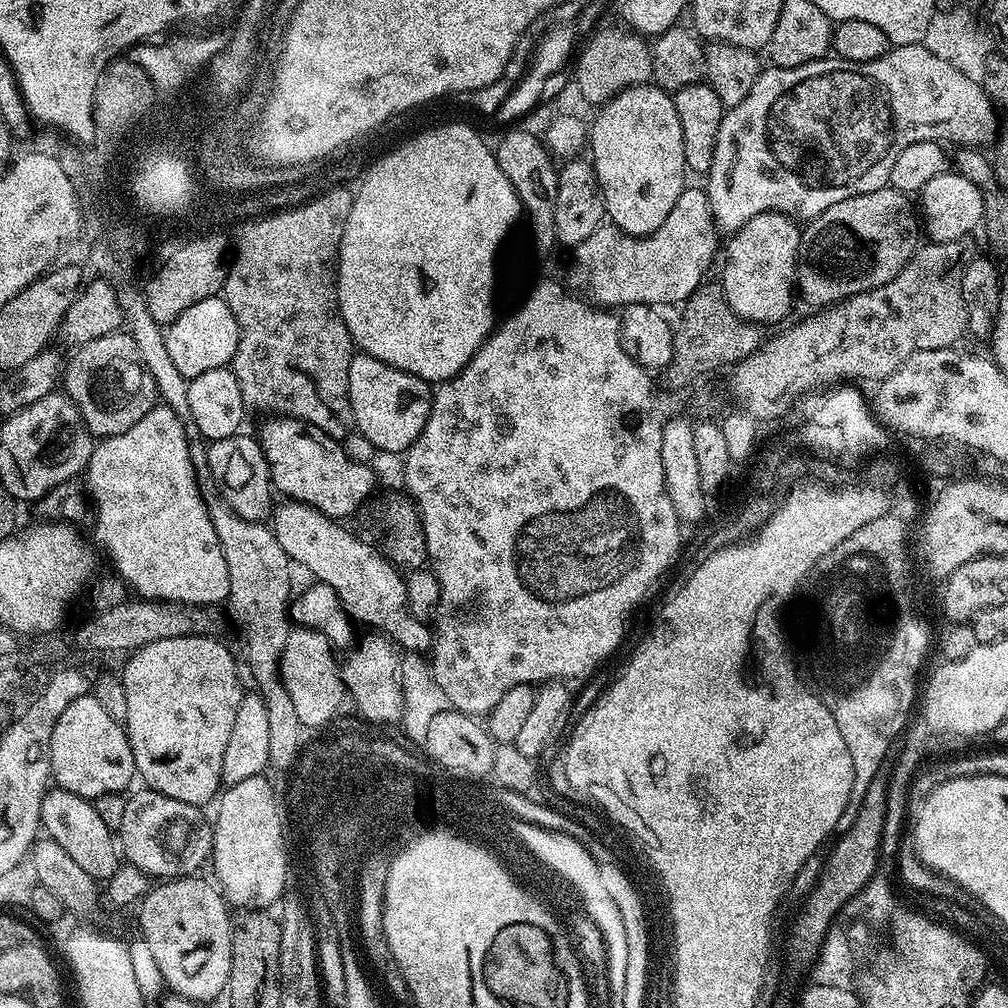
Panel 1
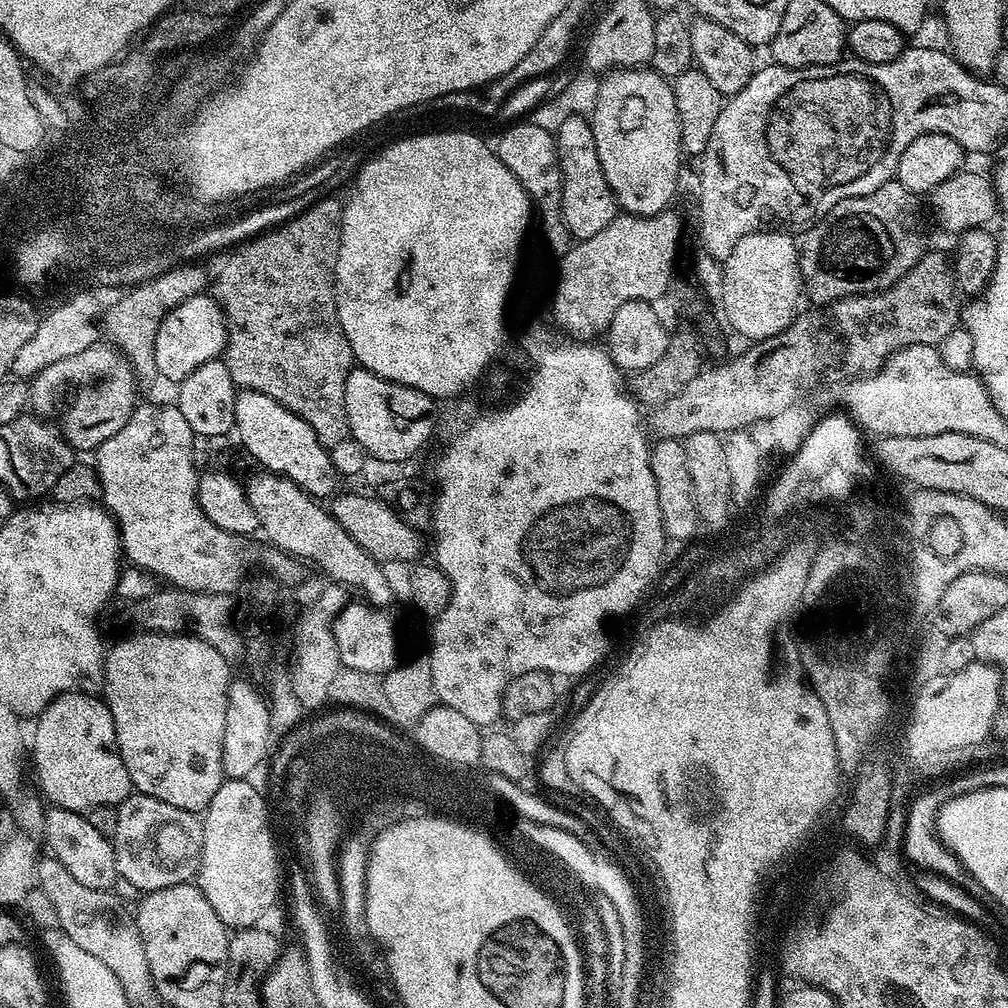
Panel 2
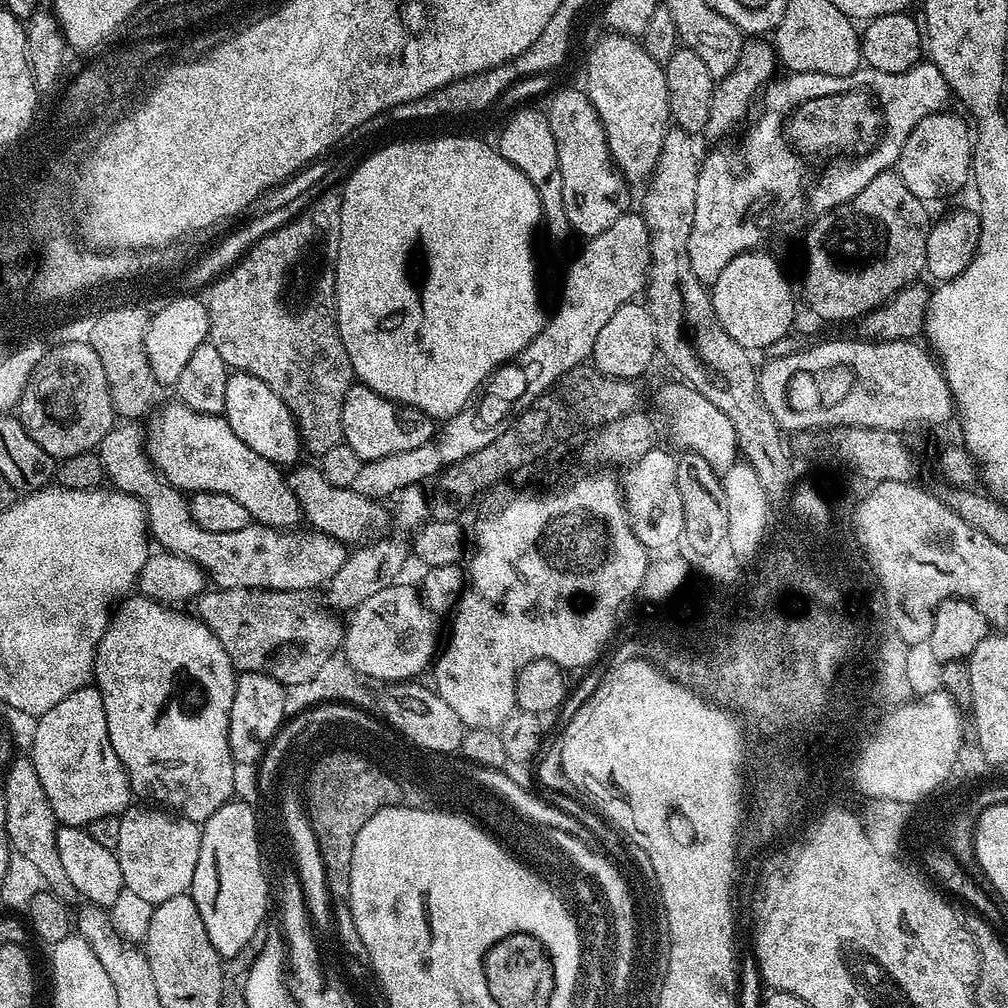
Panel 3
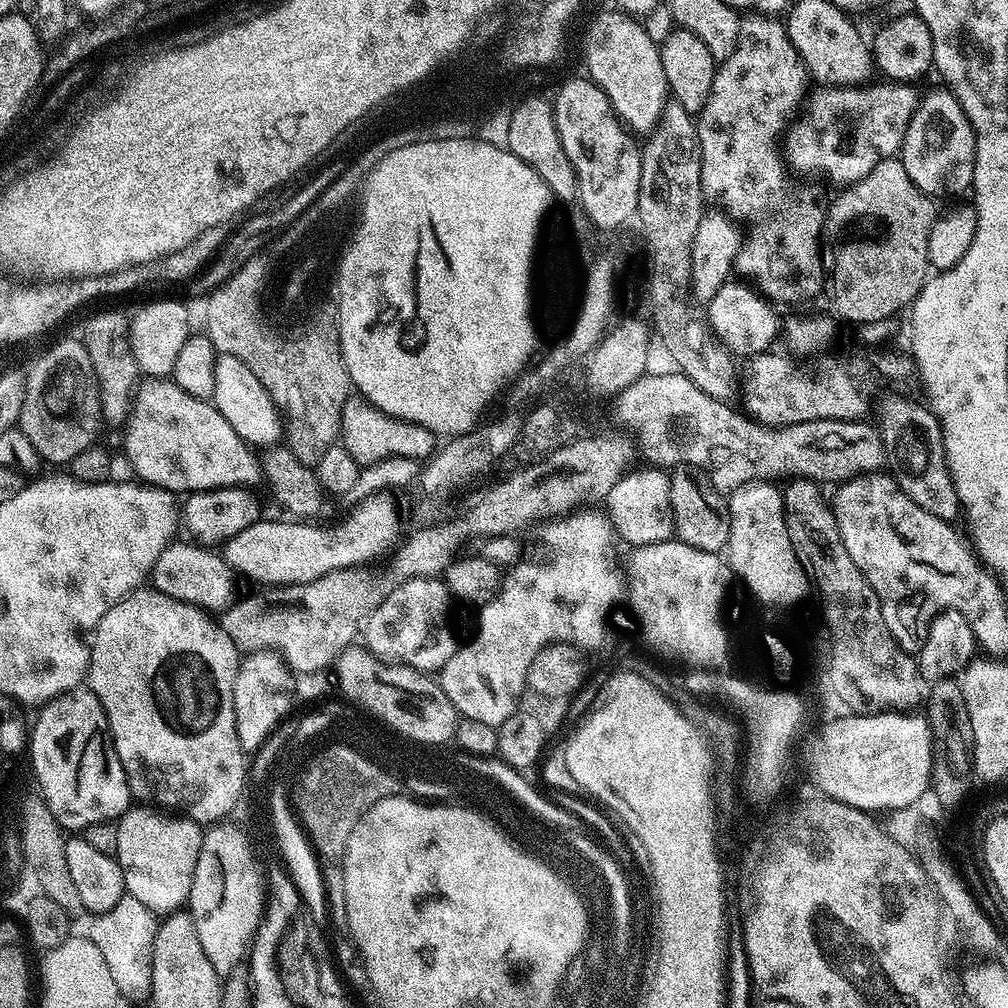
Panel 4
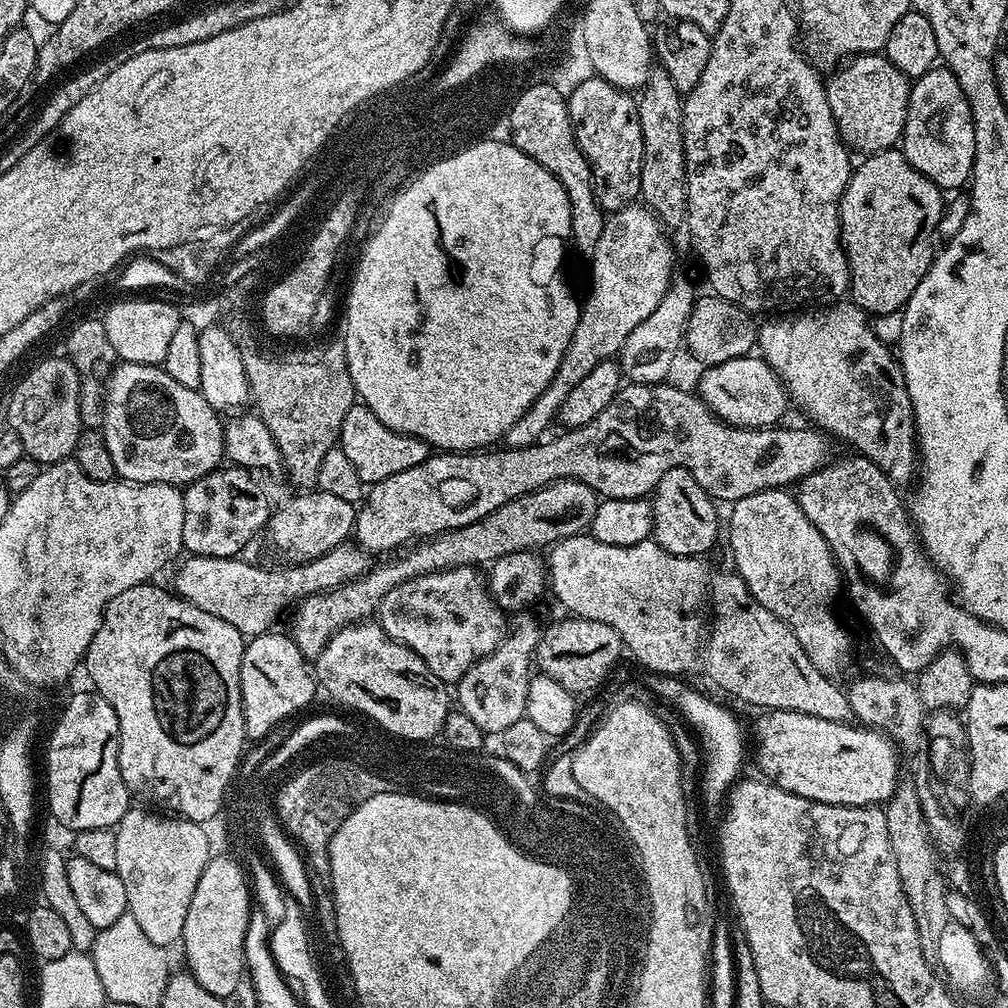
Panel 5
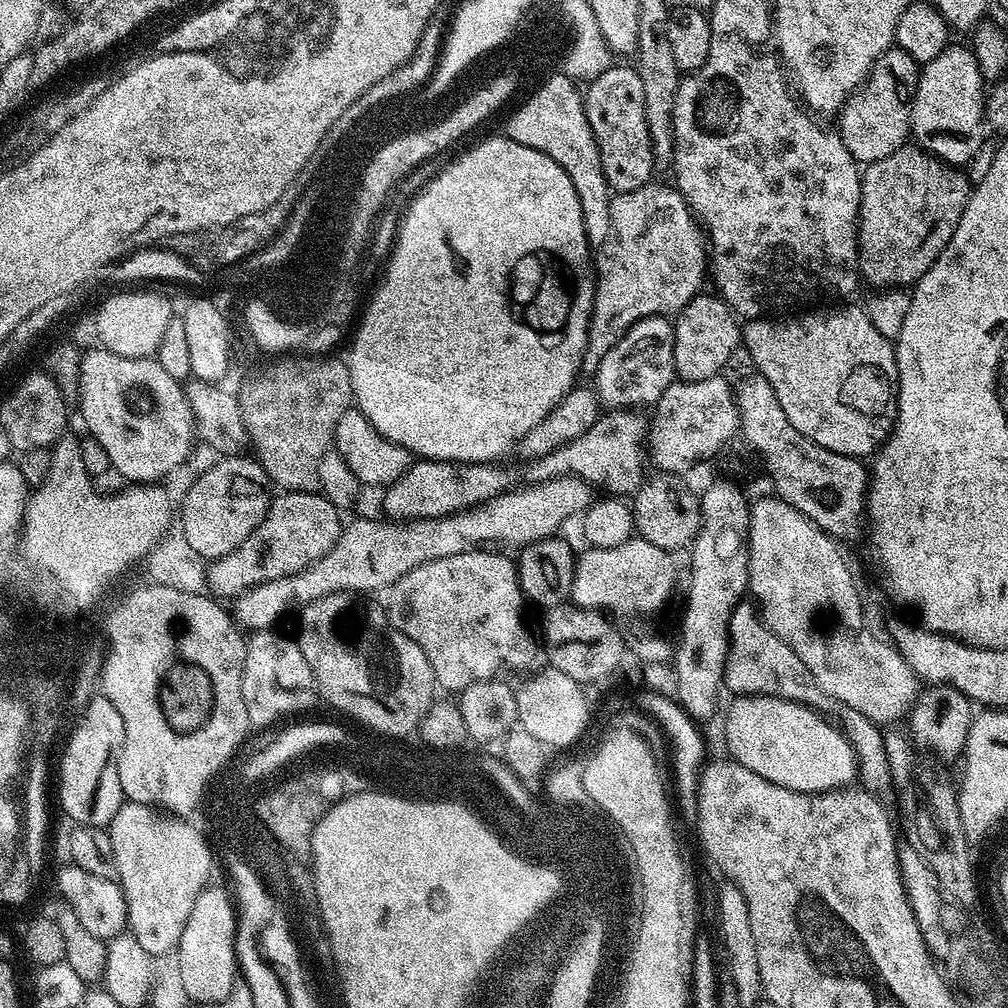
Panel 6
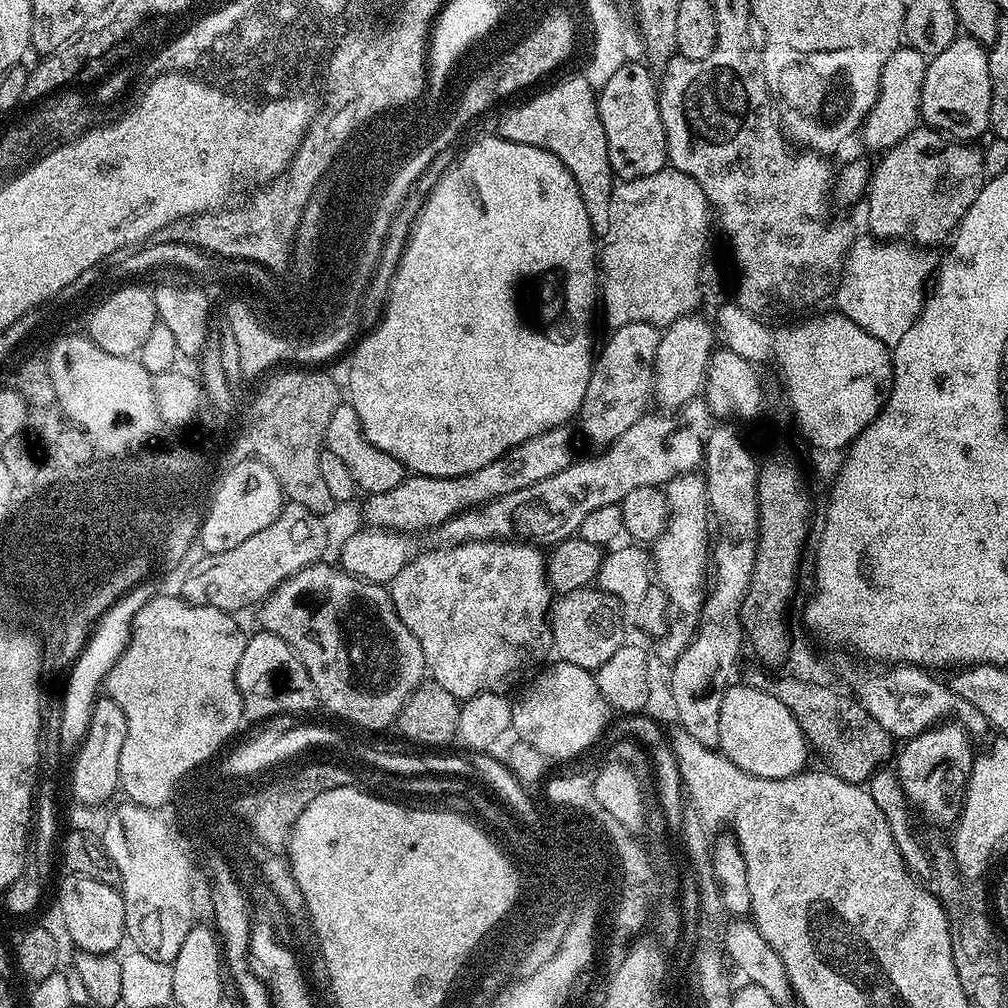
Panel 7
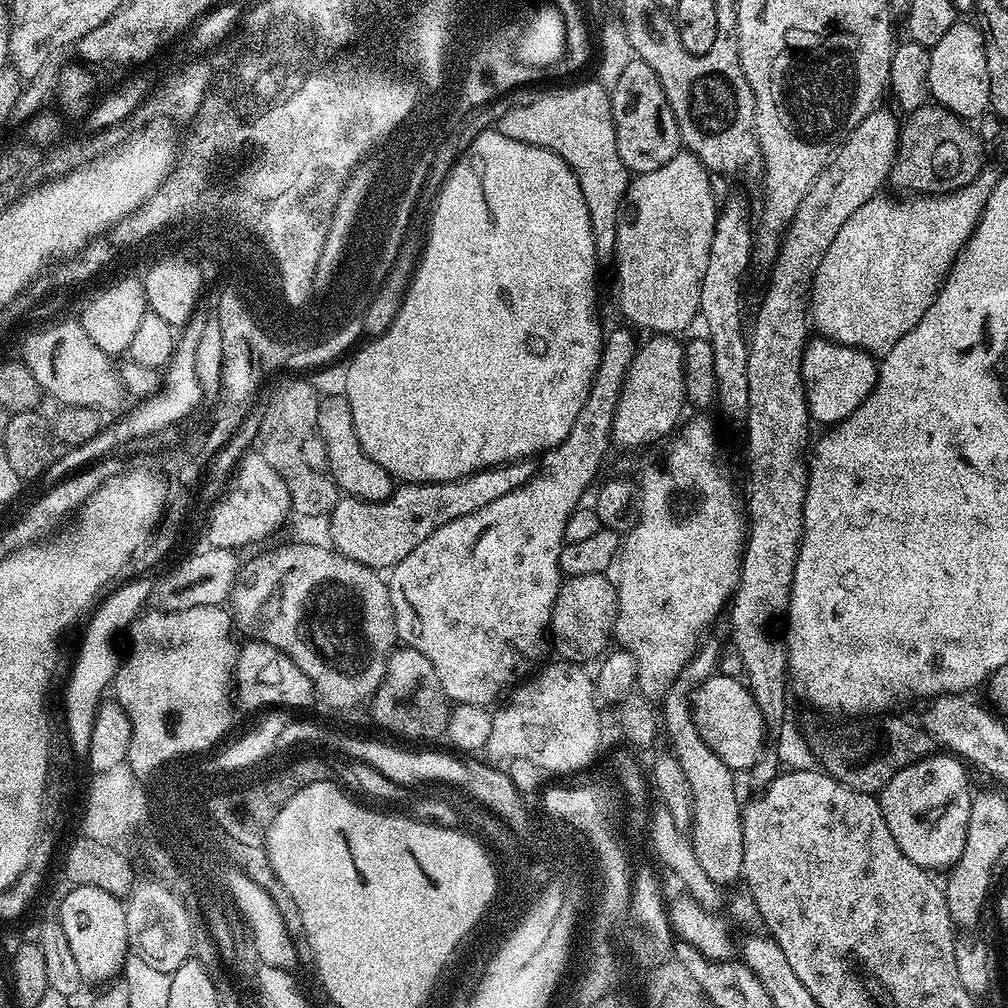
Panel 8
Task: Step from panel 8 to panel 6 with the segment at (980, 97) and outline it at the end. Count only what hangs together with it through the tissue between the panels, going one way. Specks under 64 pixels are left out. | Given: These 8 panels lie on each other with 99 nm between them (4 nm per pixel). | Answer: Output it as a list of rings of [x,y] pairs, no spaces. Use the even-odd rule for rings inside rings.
[[[949,46],[938,54],[930,63],[923,65],[918,78],[918,90],[912,103],[911,139],[925,152],[944,160],[953,166],[968,166],[980,152],[984,144],[986,121],[984,118],[984,102],[986,99],[986,81],[982,78],[982,70],[976,61],[976,55],[971,47],[955,48]]]

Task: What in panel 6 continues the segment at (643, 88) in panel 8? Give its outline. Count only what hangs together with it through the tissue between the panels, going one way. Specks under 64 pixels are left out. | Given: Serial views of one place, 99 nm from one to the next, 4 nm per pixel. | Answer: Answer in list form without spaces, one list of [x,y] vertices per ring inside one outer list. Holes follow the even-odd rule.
[[[624,64],[611,66],[595,77],[583,93],[586,118],[598,142],[602,170],[613,193],[638,190],[653,183],[652,168],[657,167],[652,153],[650,130],[646,126],[646,102],[642,91],[642,78],[635,67]]]

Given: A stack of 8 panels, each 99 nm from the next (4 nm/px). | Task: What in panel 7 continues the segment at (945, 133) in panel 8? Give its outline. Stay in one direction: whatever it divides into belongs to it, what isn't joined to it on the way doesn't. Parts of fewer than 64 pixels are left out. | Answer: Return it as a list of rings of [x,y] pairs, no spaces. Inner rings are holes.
[[[918,126],[898,146],[888,149],[870,172],[868,181],[868,228],[881,242],[896,242],[903,238],[916,246],[943,245],[960,227],[960,219],[970,210],[974,198],[984,189],[984,156],[968,142],[957,142],[933,128]]]

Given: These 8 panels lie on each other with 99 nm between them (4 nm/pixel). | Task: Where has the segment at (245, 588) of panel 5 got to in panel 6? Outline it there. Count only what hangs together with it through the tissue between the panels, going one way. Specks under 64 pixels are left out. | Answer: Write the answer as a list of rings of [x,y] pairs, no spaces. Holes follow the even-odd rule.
[[[559,476],[541,484],[517,486],[510,492],[504,492],[501,496],[490,498],[485,504],[468,508],[465,512],[453,512],[438,518],[405,520],[403,522],[385,522],[383,519],[380,519],[381,521],[356,520],[353,524],[345,523],[340,537],[334,542],[334,546],[330,546],[330,550],[326,550],[326,554],[315,557],[310,566],[306,566],[301,572],[295,572],[286,578],[263,580],[258,586],[248,588],[235,597],[234,619],[241,629],[251,630],[253,633],[272,630],[277,627],[276,623],[287,612],[293,611],[292,613],[295,613],[318,598],[338,592],[369,594],[368,592],[376,592],[379,588],[387,590],[394,582],[398,582],[398,578],[410,574],[410,570],[414,570],[426,562],[434,562],[438,558],[450,558],[454,554],[470,552],[481,546],[504,546],[500,544],[523,546],[533,544],[535,540],[546,540],[561,531],[559,528],[563,526],[564,520],[583,514],[592,505],[593,499],[594,489],[587,481],[578,476]]]

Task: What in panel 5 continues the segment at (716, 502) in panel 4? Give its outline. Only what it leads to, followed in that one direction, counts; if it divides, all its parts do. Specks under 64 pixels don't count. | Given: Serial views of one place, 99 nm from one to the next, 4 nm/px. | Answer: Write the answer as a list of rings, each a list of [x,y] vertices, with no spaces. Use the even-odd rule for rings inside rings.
[[[685,468],[666,470],[666,474],[662,474],[655,492],[651,493],[650,503],[652,505],[652,536],[656,543],[664,547],[670,554],[700,558],[705,555],[703,552],[708,552],[715,546],[719,536],[721,539],[720,516],[716,513],[717,501],[713,500],[706,490],[702,490],[702,486],[696,481],[694,474],[690,474],[690,470]]]

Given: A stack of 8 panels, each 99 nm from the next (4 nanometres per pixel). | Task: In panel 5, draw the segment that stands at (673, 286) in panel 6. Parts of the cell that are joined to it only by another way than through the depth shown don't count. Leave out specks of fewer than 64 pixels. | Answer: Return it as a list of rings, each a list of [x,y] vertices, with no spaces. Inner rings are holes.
[[[640,202],[611,213],[605,219],[602,238],[590,258],[592,285],[588,288],[588,297],[583,297],[580,321],[570,338],[570,346],[566,346],[566,354],[546,390],[534,398],[531,406],[502,438],[507,447],[525,448],[537,443],[552,420],[554,424],[557,419],[566,394],[570,394],[594,366],[613,359],[624,347],[626,338],[630,338],[630,330],[634,330],[638,322],[646,322],[658,302],[662,302],[676,268],[676,252],[663,230],[660,217]]]

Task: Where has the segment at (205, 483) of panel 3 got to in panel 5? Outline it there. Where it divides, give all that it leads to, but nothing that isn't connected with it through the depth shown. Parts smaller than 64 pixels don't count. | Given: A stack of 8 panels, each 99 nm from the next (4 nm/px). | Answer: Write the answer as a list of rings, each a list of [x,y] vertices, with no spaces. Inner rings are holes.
[[[117,363],[106,377],[108,385],[104,388],[104,425],[102,431],[106,438],[106,447],[110,450],[110,458],[114,458],[116,475],[121,480],[126,480],[130,484],[174,484],[177,486],[187,486],[202,478],[206,474],[216,471],[221,467],[224,455],[224,430],[225,425],[221,422],[221,413],[206,402],[206,398],[195,388],[181,386],[179,382],[174,382],[170,374],[166,374],[163,367],[154,364],[125,364]]]

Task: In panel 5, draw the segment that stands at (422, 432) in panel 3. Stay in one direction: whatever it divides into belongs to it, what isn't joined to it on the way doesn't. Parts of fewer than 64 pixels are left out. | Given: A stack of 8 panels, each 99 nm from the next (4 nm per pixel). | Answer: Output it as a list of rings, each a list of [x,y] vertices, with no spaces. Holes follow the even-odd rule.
[[[357,402],[350,410],[346,410],[346,418],[342,418],[340,427],[338,447],[342,454],[346,454],[346,458],[350,458],[354,471],[366,486],[381,484],[393,474],[402,474],[402,470],[414,470],[414,466],[426,462],[430,454],[430,446],[425,440],[390,430],[390,426],[381,422],[374,410],[370,410],[362,402]]]

